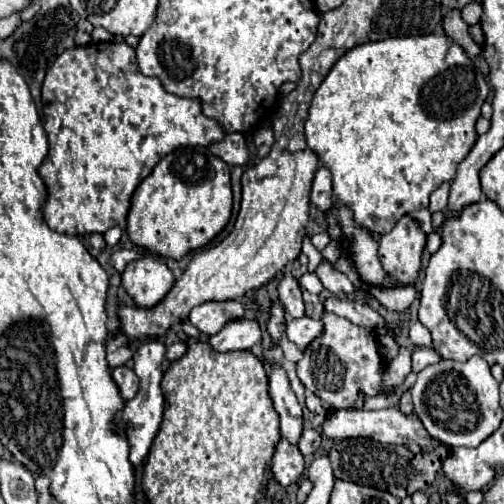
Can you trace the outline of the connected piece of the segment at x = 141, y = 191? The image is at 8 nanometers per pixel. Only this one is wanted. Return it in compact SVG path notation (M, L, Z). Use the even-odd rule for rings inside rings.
M182 147L166 155L136 187L128 211L128 235L152 255L182 259L188 251L212 241L230 215L230 165L212 155L208 147Z

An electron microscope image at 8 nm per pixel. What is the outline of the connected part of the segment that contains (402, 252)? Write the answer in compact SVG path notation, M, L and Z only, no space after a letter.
M410 215L400 217L396 227L380 239L378 257L384 265L384 271L392 275L398 283L416 283L424 245L426 233L422 231L420 223Z

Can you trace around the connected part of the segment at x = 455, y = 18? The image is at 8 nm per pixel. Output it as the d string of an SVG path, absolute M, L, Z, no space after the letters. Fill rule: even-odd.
M448 9L446 15L444 15L444 19L442 19L442 27L444 27L444 33L452 41L460 43L466 49L466 53L468 53L468 57L472 61L482 53L482 49L474 43L472 35L470 35L470 25L462 19L460 9Z

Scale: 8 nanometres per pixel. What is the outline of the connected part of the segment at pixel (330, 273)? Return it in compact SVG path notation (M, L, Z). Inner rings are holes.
M322 261L316 269L316 275L320 277L322 285L334 295L350 295L356 291L350 279L344 273L340 273L330 261Z

